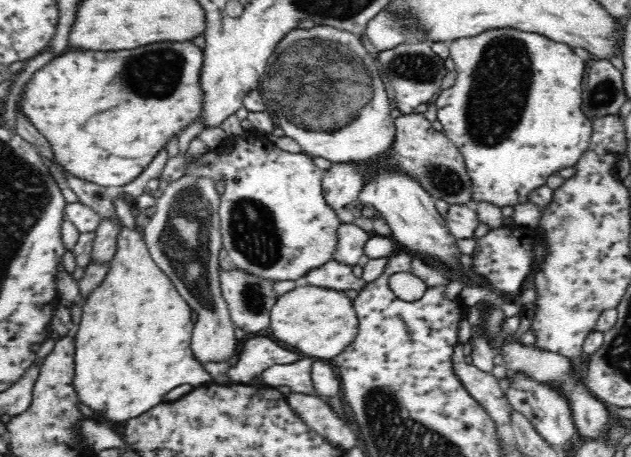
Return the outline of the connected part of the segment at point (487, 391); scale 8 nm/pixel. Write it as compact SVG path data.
M460 342L452 356L452 362L457 379L461 380L461 386L465 387L469 395L473 396L473 399L491 416L495 424L510 424L512 407L505 392L499 387L499 380L490 373L481 372L481 370L476 368L473 364L466 364L464 360L465 357L463 343Z

